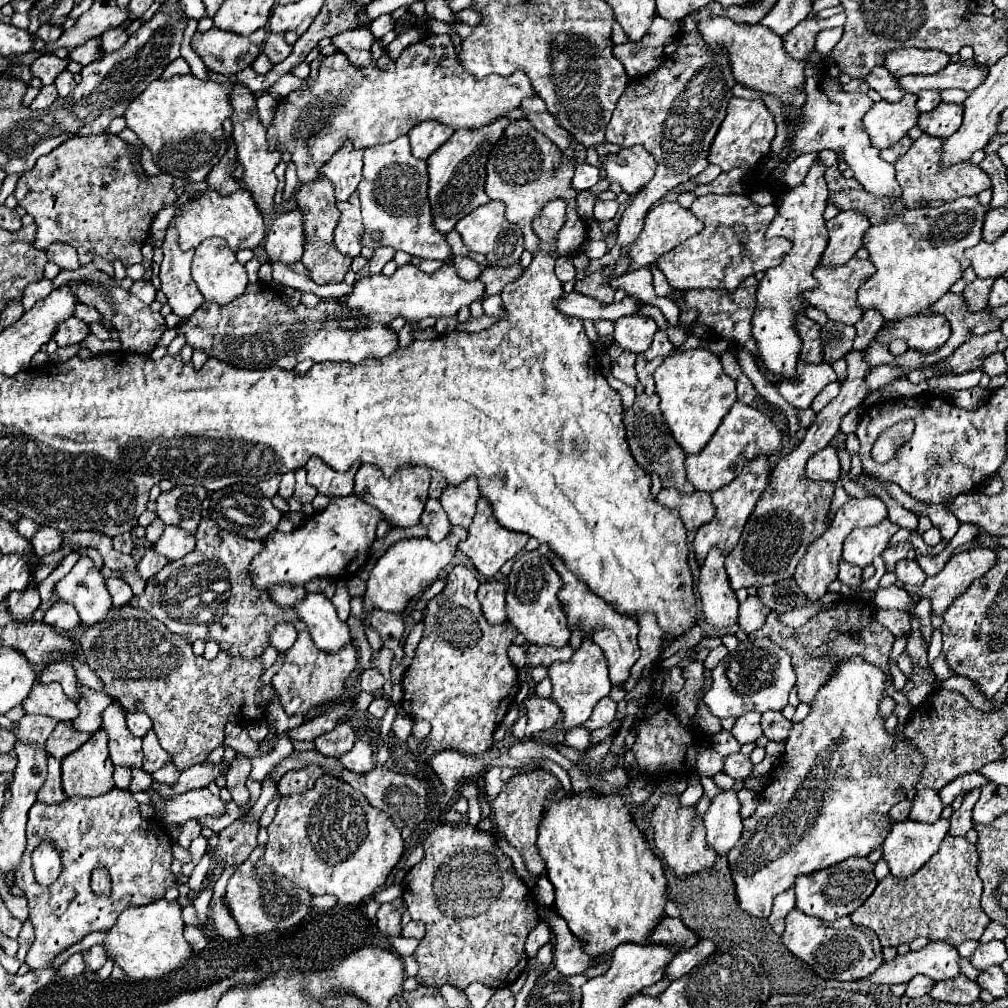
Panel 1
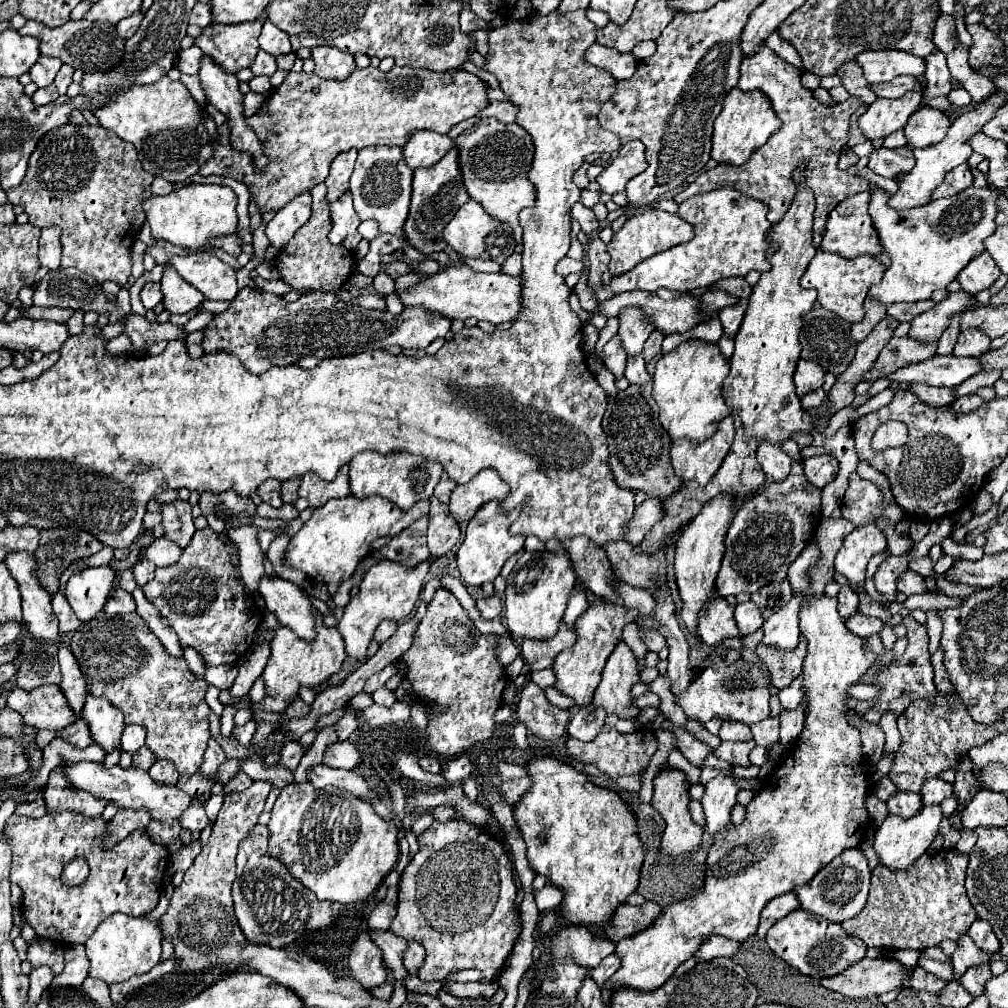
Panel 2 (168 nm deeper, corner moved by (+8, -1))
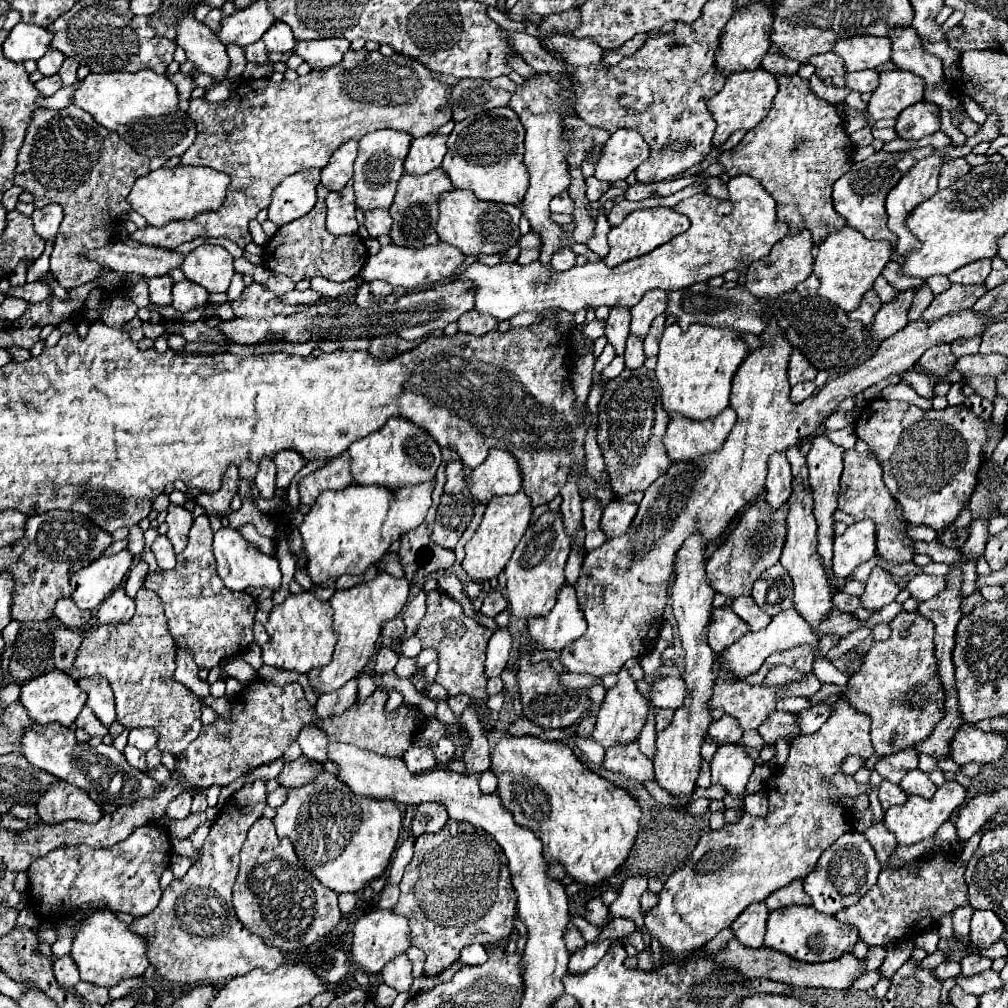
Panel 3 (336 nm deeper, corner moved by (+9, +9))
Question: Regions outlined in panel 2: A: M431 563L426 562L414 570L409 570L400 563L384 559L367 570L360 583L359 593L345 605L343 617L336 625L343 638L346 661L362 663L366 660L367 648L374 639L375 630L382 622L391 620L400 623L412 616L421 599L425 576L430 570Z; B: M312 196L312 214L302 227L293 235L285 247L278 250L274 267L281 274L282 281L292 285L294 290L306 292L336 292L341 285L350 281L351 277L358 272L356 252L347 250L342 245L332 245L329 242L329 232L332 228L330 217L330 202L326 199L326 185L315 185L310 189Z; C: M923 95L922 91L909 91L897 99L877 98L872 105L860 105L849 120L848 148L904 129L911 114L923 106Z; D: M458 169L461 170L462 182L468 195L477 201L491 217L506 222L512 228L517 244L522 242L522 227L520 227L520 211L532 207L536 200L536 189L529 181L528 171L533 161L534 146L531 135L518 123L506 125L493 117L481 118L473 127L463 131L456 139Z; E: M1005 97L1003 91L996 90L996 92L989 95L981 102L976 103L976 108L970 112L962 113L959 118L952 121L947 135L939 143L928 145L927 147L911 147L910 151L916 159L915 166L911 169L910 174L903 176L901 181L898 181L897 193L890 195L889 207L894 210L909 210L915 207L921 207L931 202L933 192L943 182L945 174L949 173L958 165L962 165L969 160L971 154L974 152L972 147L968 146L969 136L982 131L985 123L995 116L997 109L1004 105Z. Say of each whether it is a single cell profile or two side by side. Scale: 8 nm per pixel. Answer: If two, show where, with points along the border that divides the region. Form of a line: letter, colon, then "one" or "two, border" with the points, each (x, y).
A: one
B: one
C: two, border (869, 105), (857, 119), (857, 126), (867, 139)
D: one
E: one

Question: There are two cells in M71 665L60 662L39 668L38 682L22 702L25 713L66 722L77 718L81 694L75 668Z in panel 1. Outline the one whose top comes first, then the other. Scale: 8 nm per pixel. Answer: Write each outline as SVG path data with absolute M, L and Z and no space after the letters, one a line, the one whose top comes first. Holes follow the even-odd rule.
M60 662L46 665L39 668L38 682L42 684L58 683L61 689L72 702L79 702L81 699L79 683L75 668L71 663Z
M37 682L22 705L25 713L45 715L58 721L70 722L80 713L77 703L68 698L58 683Z

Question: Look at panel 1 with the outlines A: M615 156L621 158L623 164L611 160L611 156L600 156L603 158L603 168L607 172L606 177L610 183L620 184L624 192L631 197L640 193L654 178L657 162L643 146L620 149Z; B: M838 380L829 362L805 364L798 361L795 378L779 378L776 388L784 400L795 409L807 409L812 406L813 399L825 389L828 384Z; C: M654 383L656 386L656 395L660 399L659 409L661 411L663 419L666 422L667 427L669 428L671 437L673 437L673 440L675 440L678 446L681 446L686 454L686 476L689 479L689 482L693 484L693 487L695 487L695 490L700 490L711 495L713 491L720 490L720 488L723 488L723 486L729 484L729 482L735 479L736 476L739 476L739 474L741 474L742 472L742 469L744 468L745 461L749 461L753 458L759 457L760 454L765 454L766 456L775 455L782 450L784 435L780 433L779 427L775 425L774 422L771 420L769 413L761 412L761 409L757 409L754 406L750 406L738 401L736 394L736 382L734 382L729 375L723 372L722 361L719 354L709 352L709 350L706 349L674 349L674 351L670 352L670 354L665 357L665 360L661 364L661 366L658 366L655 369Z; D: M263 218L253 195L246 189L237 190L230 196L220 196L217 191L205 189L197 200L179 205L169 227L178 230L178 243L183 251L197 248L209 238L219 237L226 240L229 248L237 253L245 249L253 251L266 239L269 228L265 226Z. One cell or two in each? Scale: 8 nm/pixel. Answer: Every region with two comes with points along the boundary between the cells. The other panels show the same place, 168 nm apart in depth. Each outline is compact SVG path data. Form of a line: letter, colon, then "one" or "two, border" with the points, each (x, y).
A: one
B: one
C: two, border (737, 400), (726, 412), (704, 446), (697, 453), (686, 455)
D: one

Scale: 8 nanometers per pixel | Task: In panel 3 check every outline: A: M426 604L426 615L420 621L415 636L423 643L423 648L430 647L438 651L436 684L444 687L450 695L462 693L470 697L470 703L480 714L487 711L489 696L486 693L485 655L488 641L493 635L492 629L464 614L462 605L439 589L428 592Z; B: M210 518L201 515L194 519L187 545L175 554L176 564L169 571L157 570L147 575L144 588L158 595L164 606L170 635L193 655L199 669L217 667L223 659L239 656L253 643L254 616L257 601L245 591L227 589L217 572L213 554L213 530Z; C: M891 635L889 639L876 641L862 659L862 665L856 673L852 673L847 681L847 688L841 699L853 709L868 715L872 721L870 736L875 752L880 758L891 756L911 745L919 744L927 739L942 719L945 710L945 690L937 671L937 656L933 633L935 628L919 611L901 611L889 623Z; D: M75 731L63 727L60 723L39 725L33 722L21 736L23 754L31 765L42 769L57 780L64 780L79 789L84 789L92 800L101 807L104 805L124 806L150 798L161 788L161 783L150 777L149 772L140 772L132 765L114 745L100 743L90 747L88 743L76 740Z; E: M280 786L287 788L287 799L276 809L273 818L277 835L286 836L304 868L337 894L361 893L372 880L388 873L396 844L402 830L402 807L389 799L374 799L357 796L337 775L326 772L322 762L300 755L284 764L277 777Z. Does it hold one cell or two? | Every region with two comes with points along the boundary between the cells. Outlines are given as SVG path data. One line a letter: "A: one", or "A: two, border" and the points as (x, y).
A: one
B: one
C: one
D: one
E: two, border (325, 772), (321, 772), (305, 784), (287, 788)

